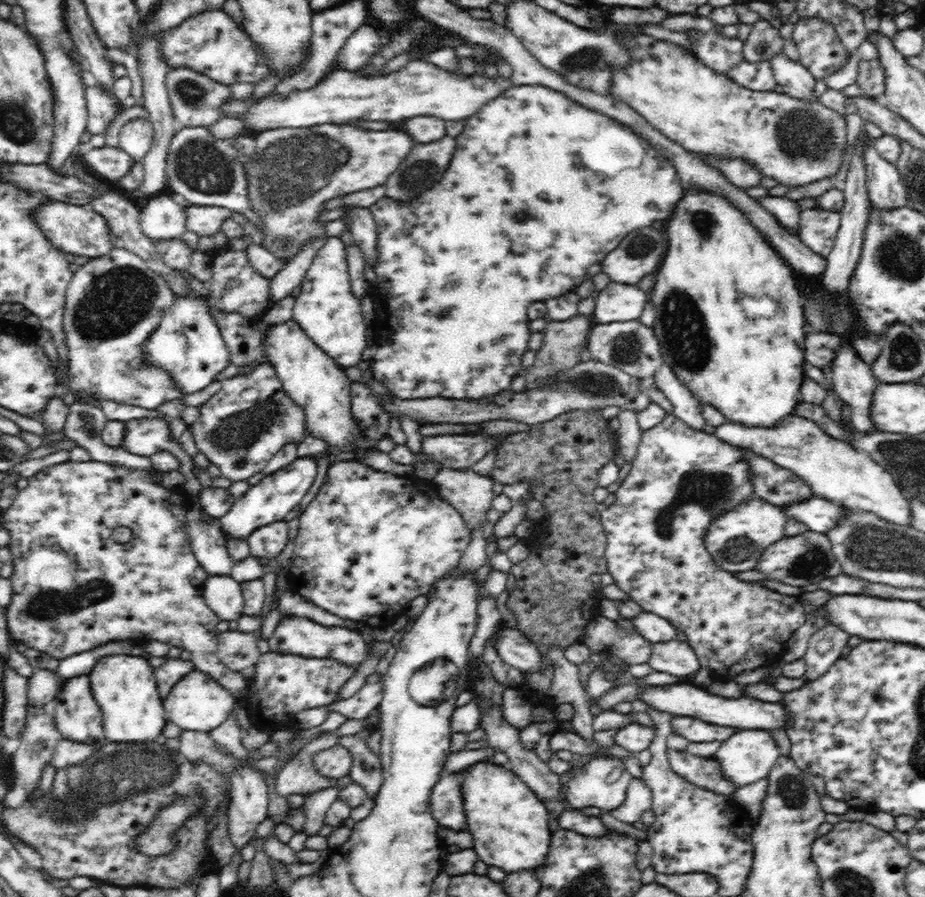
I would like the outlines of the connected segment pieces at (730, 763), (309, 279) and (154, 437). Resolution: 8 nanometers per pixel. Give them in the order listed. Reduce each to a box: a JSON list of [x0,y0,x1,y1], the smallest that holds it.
[[714,730,780,786],[292,237,368,368],[120,417,203,497]]

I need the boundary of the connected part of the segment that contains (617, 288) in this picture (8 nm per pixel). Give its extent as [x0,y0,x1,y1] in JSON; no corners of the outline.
[592,282,649,323]

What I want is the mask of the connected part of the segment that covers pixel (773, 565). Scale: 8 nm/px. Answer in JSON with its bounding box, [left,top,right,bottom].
[754,531,841,587]

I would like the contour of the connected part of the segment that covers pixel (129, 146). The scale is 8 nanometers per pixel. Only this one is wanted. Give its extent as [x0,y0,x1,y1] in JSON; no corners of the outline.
[118,118,154,162]

